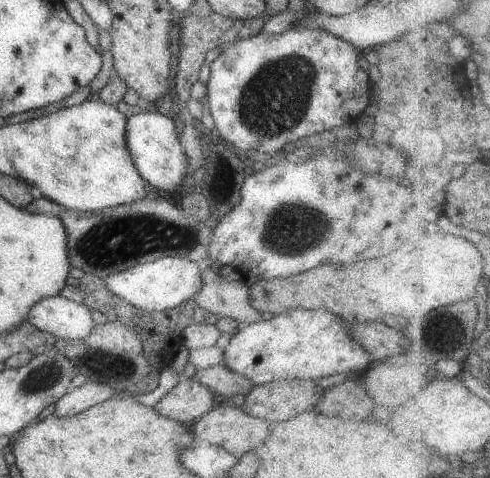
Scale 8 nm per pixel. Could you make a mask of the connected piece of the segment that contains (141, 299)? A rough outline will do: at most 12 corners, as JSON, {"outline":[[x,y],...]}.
{"outline":[[164,256],[104,279],[126,303],[171,310],[201,288],[201,266]]}

